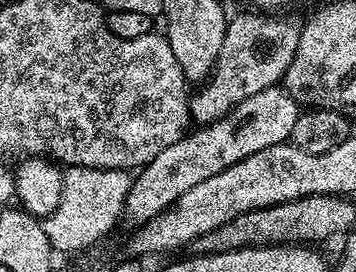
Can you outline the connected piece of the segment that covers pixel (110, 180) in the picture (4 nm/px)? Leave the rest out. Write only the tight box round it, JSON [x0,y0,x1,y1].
[43,166,132,252]

